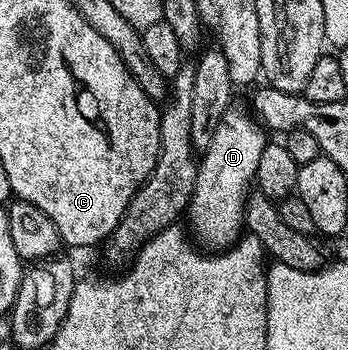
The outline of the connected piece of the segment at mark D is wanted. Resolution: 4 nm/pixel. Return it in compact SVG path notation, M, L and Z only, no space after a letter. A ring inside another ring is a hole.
M234 119L230 127L223 131L215 130L204 148L206 156L201 156L198 164L192 206L189 208L194 235L203 243L203 248L225 249L234 246L240 238L246 221L246 196L252 180L258 174L262 148L268 142L267 132L257 122L254 123Z

